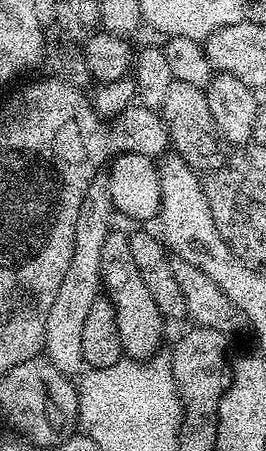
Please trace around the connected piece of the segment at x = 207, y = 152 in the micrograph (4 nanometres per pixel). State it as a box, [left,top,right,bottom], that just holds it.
[158,80,226,176]

